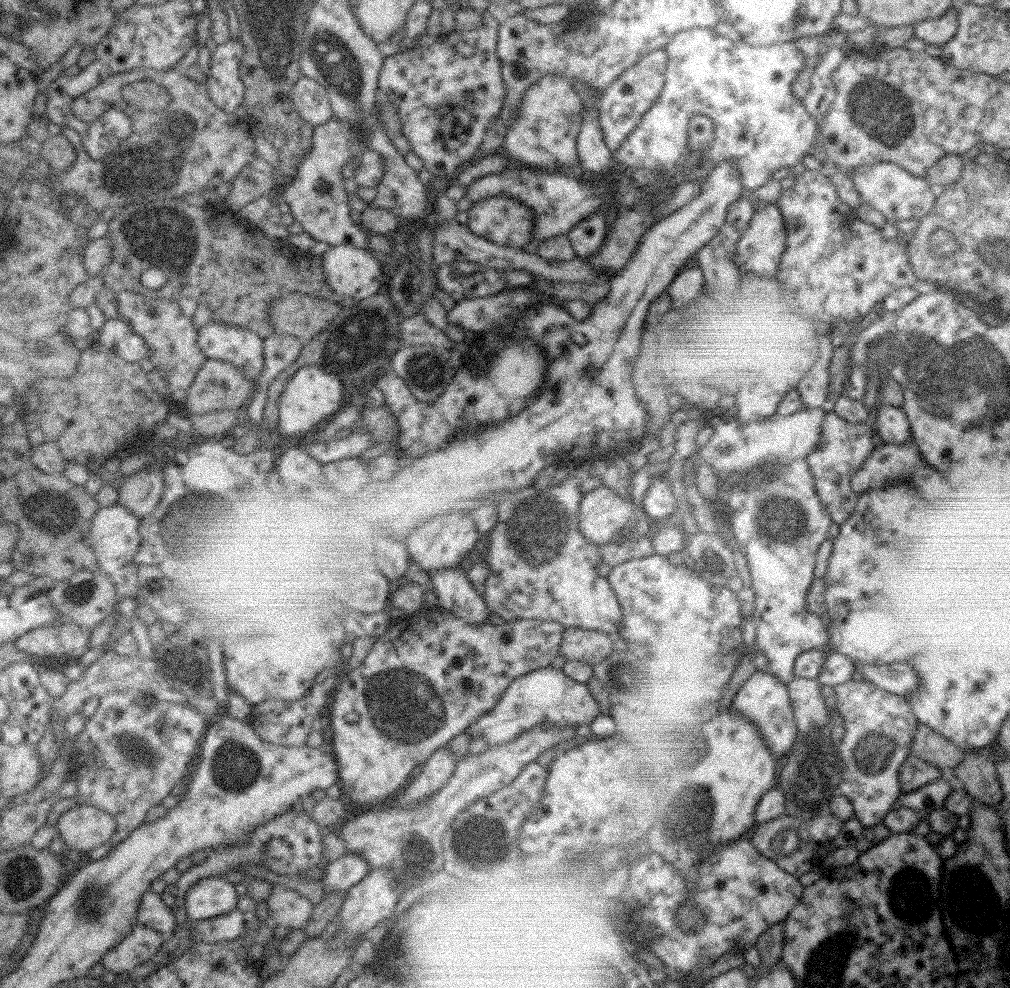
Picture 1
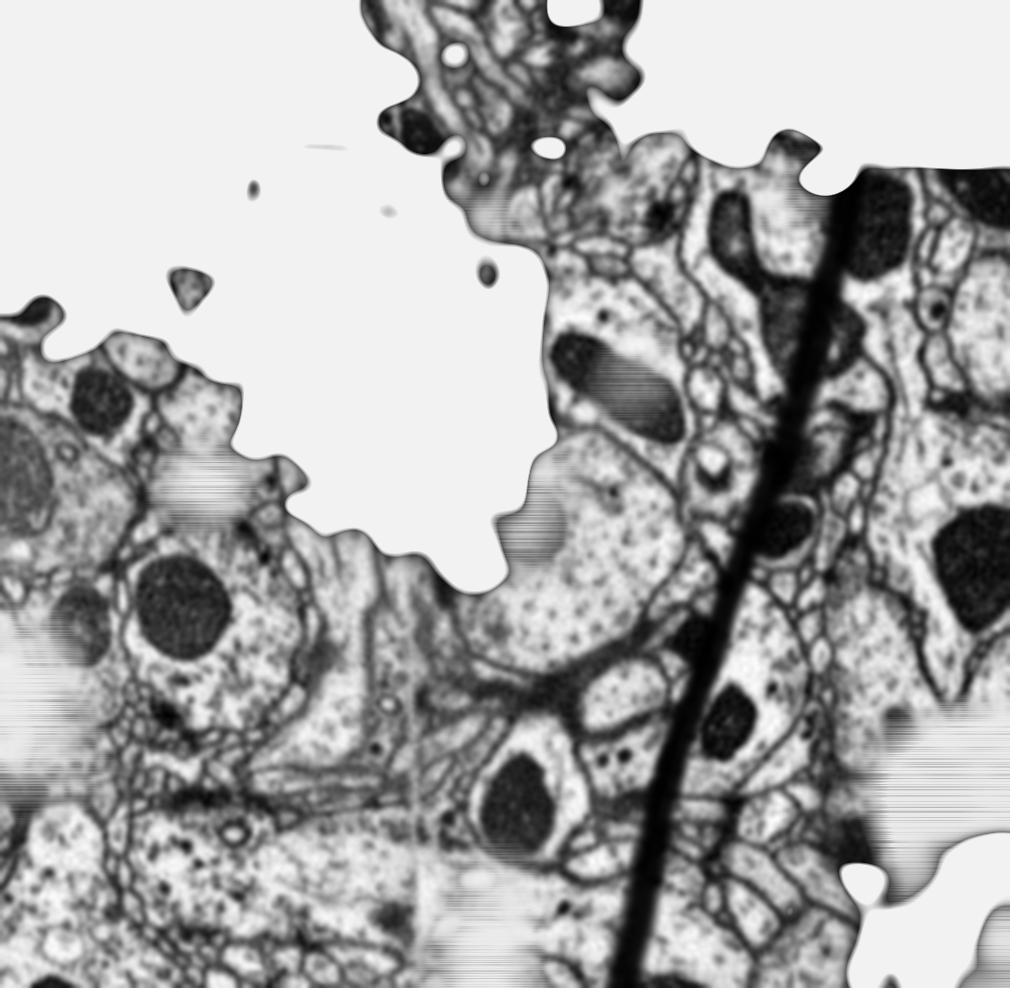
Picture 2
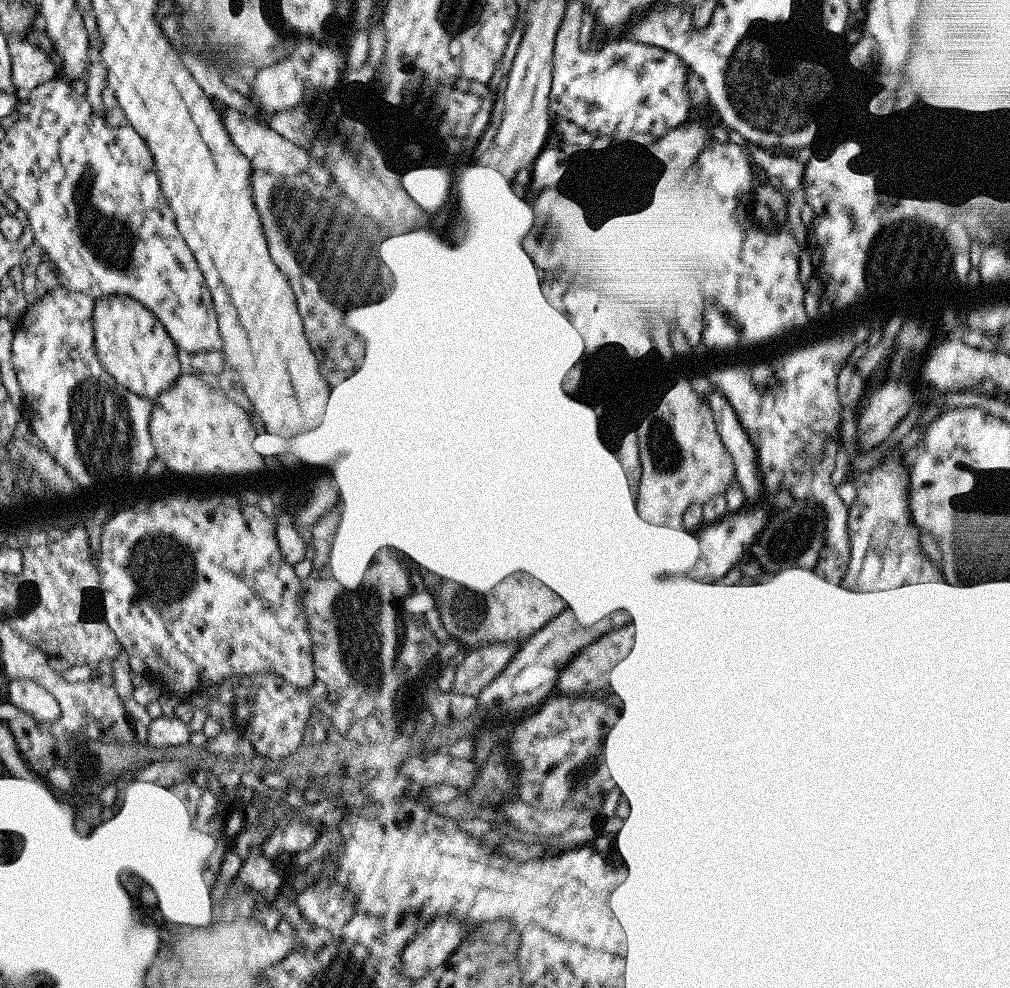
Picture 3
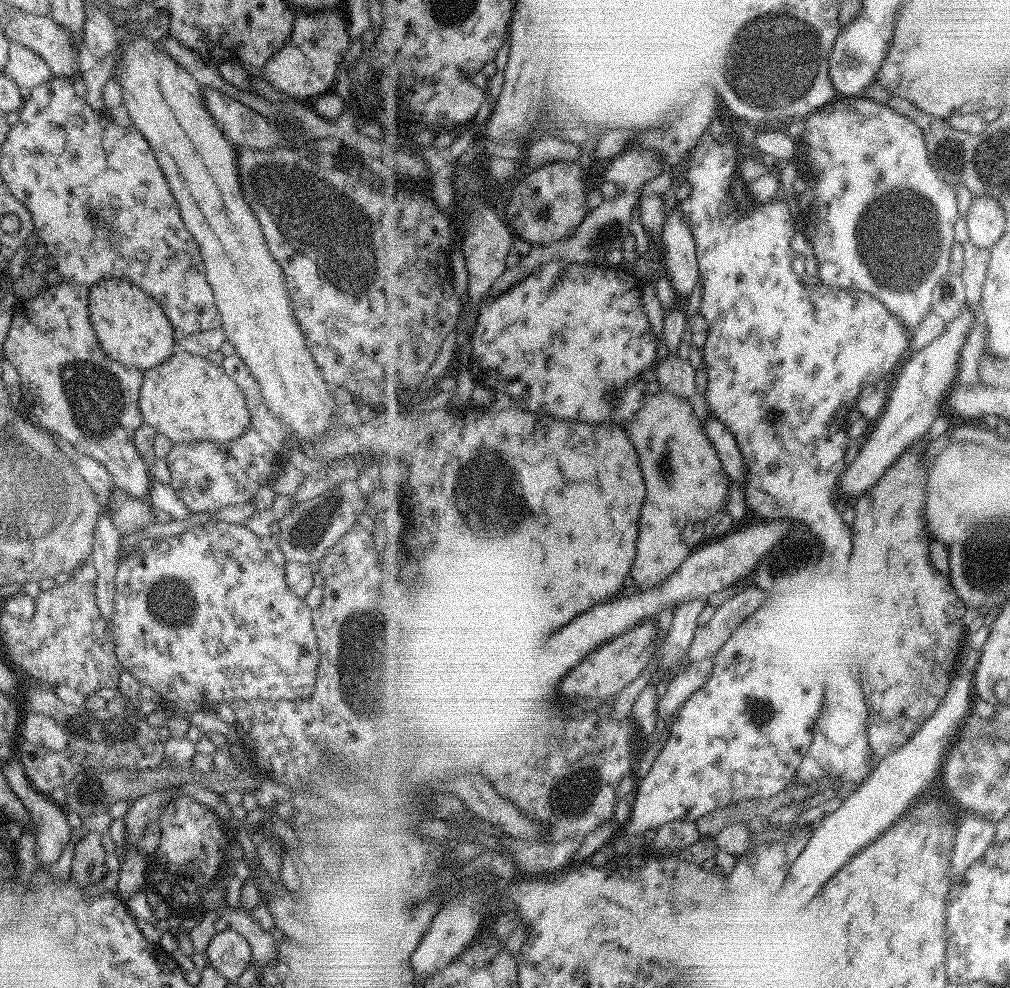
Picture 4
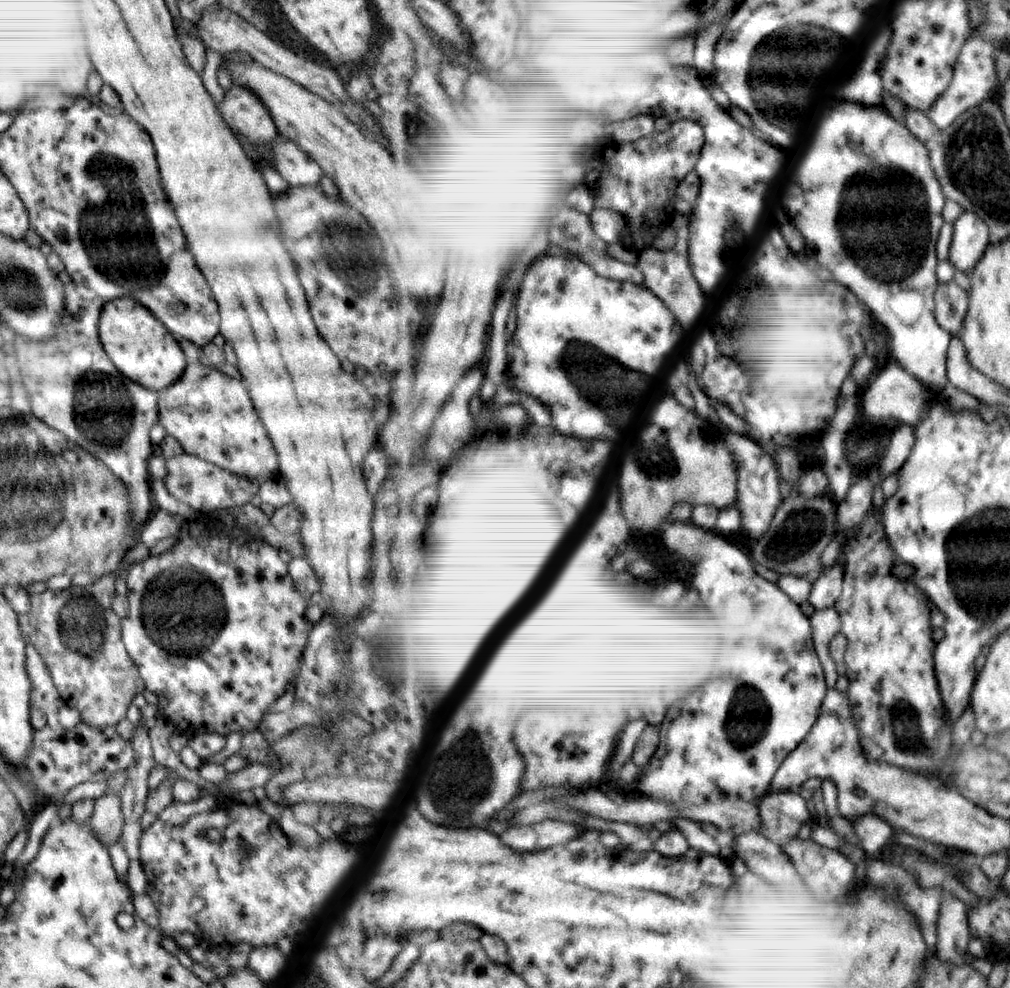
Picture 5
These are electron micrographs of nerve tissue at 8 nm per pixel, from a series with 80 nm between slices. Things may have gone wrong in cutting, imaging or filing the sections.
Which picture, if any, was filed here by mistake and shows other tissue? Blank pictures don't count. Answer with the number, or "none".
1

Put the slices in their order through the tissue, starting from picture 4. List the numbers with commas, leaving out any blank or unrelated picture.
4, 3, 5, 2

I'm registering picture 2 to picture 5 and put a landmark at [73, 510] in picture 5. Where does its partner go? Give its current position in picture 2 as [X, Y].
[70, 506]

